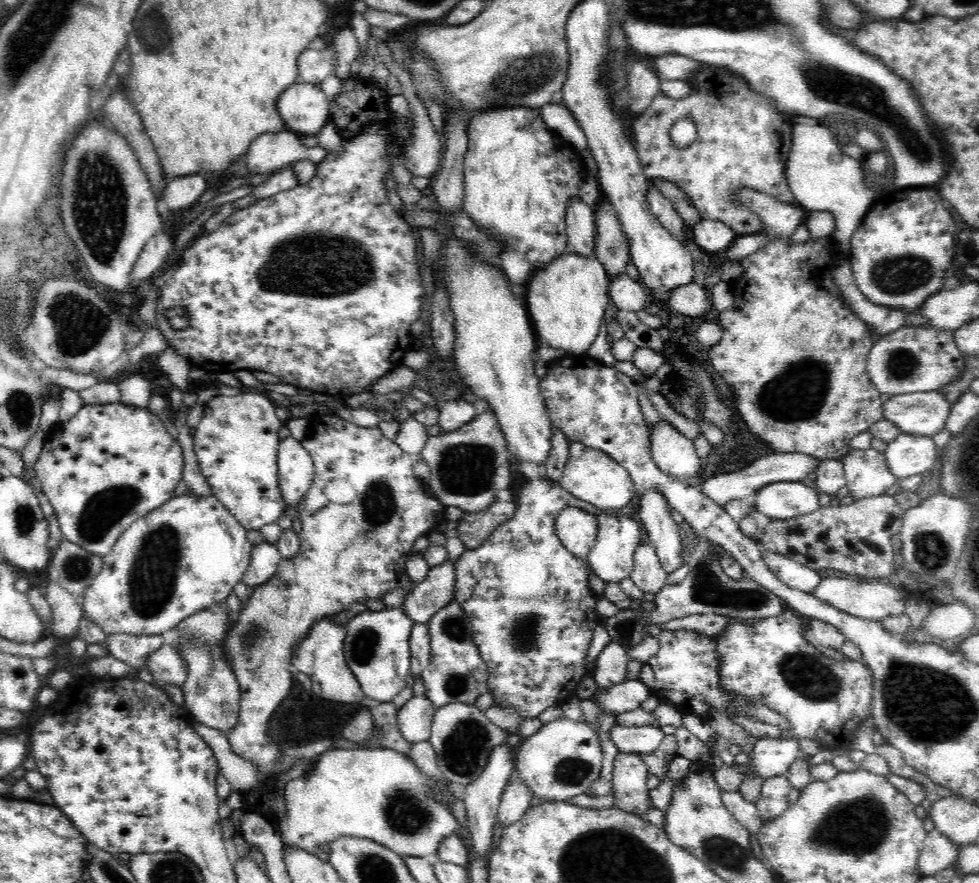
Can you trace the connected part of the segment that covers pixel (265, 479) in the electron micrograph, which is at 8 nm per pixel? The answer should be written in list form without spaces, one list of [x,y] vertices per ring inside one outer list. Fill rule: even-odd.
[[[240,393],[238,396],[222,394],[211,398],[204,405],[203,417],[194,428],[194,449],[200,463],[200,470],[215,496],[237,519],[246,530],[260,530],[265,524],[276,522],[285,511],[285,502],[279,489],[278,438],[283,424],[275,411],[275,402],[266,394]]]

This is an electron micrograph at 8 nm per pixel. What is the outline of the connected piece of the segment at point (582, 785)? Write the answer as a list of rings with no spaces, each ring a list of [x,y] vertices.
[[[565,717],[543,725],[536,734],[524,739],[514,753],[515,770],[518,771],[518,777],[530,788],[533,800],[544,798],[545,803],[570,802],[576,796],[585,794],[600,778],[600,772],[602,772],[602,746],[595,728],[582,722],[573,722]]]

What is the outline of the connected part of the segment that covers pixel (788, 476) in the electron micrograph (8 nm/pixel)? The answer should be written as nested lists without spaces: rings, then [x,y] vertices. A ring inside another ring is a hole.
[[[777,453],[770,456],[764,456],[756,462],[752,462],[750,466],[738,470],[738,472],[730,472],[730,474],[719,474],[713,476],[710,480],[705,480],[700,484],[702,492],[706,493],[716,504],[724,508],[724,504],[734,498],[744,500],[754,498],[754,495],[760,488],[770,484],[771,482],[780,481],[801,481],[811,472],[816,472],[820,458],[814,455],[808,456],[804,454],[794,453]]]

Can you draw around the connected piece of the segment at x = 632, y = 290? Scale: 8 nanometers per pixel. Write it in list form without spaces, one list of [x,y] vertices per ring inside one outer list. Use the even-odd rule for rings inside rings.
[[[627,273],[611,278],[609,298],[619,310],[642,312],[645,305],[645,287],[632,279]]]

